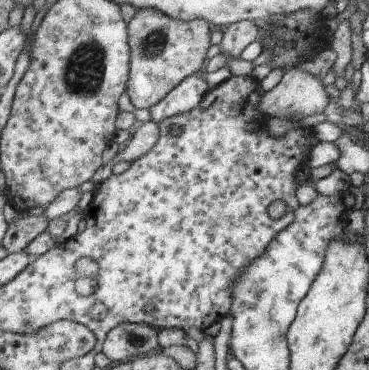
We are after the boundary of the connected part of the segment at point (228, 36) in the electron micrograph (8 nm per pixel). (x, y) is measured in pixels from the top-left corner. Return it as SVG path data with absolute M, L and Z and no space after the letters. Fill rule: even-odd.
M242 20L234 22L223 28L224 38L220 43L221 54L230 58L239 58L242 51L252 42L258 40L261 30L255 24L255 20Z

